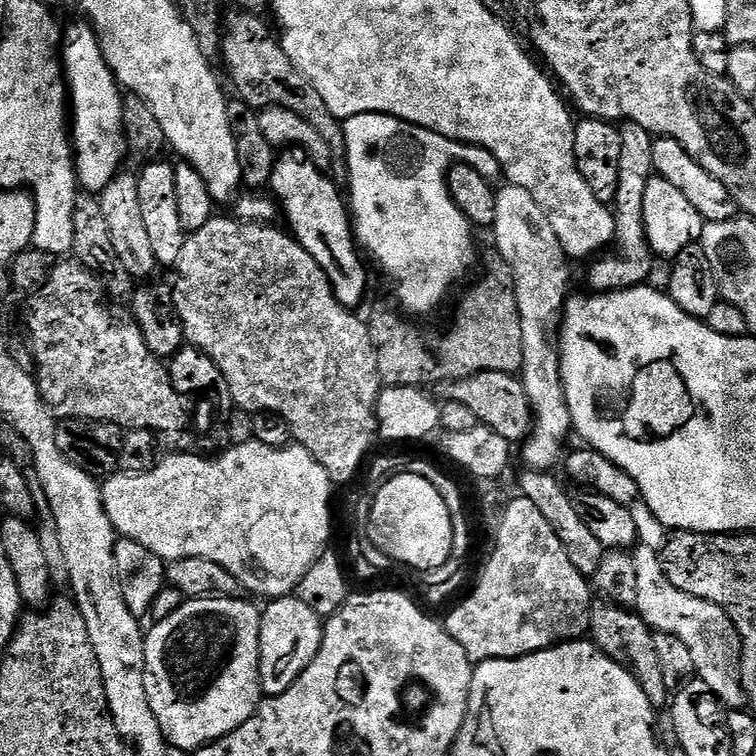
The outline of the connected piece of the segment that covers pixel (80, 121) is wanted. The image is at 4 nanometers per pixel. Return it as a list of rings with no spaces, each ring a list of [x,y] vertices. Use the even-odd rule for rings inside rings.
[[[87,22],[79,23],[70,25],[68,32],[66,28],[63,33],[62,71],[66,77],[67,91],[70,93],[70,143],[74,149],[76,179],[85,193],[98,194],[114,177],[120,175],[124,152],[129,151],[124,134],[124,96],[100,49],[96,31]]]

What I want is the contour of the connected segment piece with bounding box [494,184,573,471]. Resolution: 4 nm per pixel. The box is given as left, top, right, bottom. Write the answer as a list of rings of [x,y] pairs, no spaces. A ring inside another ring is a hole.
[[[517,184],[501,187],[496,193],[496,232],[495,251],[510,266],[516,283],[518,294],[518,314],[522,318],[522,366],[518,378],[528,395],[532,407],[532,430],[523,441],[524,460],[533,471],[551,471],[554,464],[565,455],[564,443],[568,440],[568,432],[573,431],[570,418],[570,406],[566,402],[566,390],[562,382],[562,366],[560,365],[560,346],[558,332],[566,299],[570,294],[568,289],[568,264],[570,257],[564,252],[562,242],[558,242],[558,234],[554,234],[554,226],[550,226],[550,218],[534,202],[534,198],[524,188]]]

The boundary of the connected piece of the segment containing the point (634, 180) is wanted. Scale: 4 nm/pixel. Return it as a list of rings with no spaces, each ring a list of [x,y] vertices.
[[[624,122],[619,125],[622,138],[622,158],[618,162],[618,194],[614,201],[616,239],[613,256],[605,255],[591,261],[588,268],[588,284],[592,292],[617,292],[623,288],[639,288],[652,272],[654,253],[648,244],[642,201],[646,198],[646,182],[654,175],[654,137],[638,124]]]

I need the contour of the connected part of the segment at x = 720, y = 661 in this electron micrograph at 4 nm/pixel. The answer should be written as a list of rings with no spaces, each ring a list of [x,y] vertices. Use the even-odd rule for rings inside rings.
[[[639,546],[634,552],[634,566],[638,566],[638,602],[635,611],[656,632],[674,634],[682,638],[690,655],[694,658],[695,675],[710,690],[714,690],[721,705],[728,710],[740,710],[748,703],[748,695],[742,686],[740,673],[740,635],[726,610],[706,602],[706,598],[694,598],[686,590],[678,590],[662,570],[660,553],[650,550],[650,546]]]

